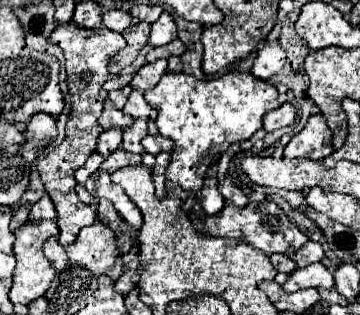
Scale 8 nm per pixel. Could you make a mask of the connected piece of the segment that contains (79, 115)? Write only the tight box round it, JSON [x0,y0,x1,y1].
[37,24,125,244]

